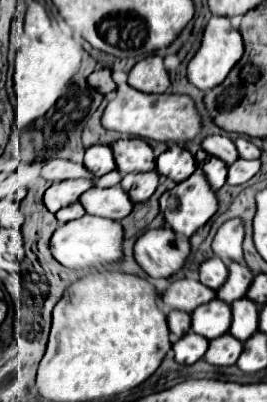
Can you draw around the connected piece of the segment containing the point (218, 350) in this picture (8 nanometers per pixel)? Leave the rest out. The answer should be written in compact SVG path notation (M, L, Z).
M225 333L223 337L217 337L215 341L209 341L209 349L205 353L205 361L209 365L217 365L217 367L229 367L235 365L237 357L241 355L241 343L235 341L229 333Z

